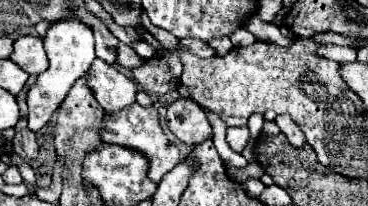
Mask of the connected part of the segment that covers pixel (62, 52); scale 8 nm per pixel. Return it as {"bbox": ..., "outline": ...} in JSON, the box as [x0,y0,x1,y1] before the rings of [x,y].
{"bbox":[27,16,95,132],"outline":[[[69,16],[69,18],[53,22],[49,26],[43,42],[45,42],[47,58],[49,58],[49,68],[45,74],[37,76],[37,82],[31,86],[31,90],[27,94],[27,104],[29,104],[27,122],[33,132],[41,130],[51,120],[51,114],[65,100],[65,96],[71,90],[71,86],[75,84],[75,80],[79,76],[83,76],[83,72],[87,72],[91,62],[95,60],[93,28],[89,24],[85,24],[83,20],[79,20],[77,16]]]}

